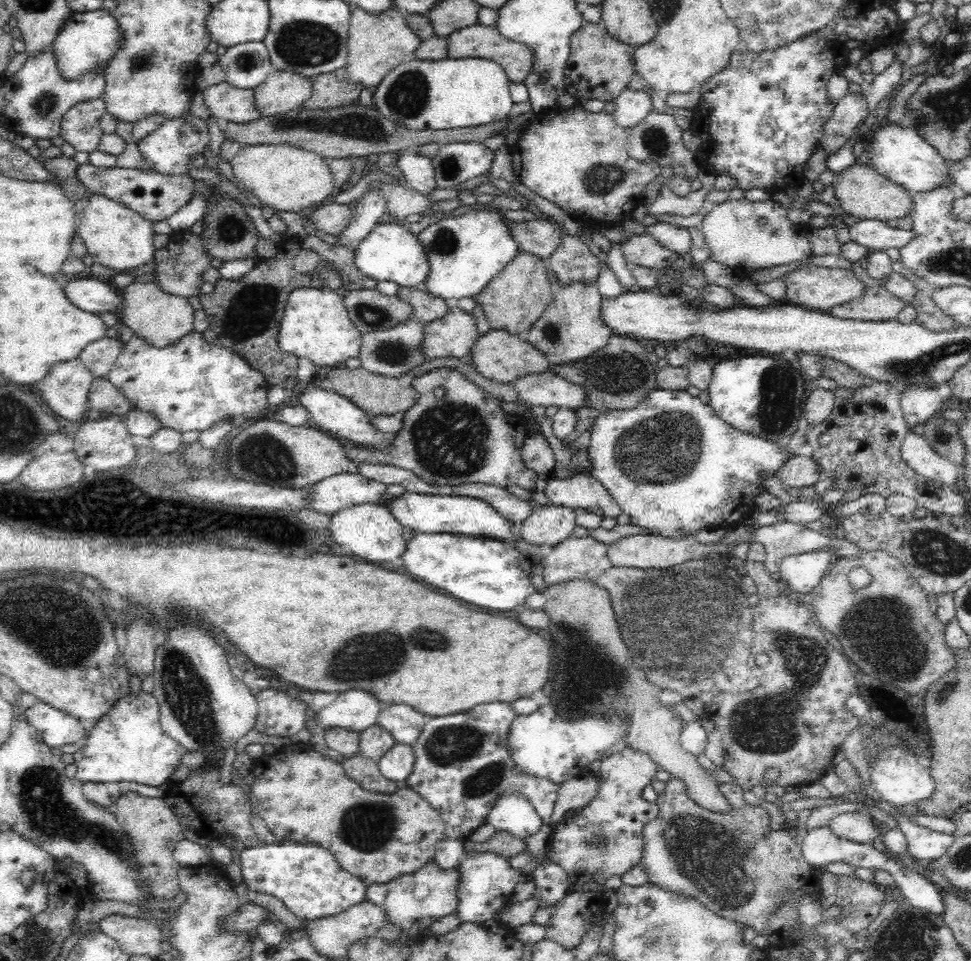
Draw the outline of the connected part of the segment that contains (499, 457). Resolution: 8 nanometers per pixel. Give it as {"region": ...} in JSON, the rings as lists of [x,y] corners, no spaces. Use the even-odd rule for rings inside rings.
{"region":[[[436,368],[419,376],[414,376],[411,387],[418,393],[418,400],[414,406],[400,414],[402,428],[390,436],[390,448],[376,449],[367,447],[367,457],[364,463],[390,464],[409,470],[418,475],[424,482],[436,486],[456,486],[459,484],[490,484],[497,487],[516,484],[524,490],[534,491],[539,476],[524,466],[520,454],[522,440],[528,436],[526,430],[512,429],[512,422],[516,416],[505,413],[501,405],[491,393],[484,391],[464,375],[450,368]],[[436,388],[443,389],[441,398],[434,395]]]}

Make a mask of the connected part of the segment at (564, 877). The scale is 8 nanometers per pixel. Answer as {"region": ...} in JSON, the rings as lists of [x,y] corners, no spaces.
{"region":[[[548,860],[540,862],[529,878],[535,882],[535,897],[539,898],[541,908],[550,909],[573,886],[568,873],[560,865]]]}

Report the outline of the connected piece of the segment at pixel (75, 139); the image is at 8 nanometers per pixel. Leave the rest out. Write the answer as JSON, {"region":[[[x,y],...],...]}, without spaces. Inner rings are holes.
{"region":[[[102,97],[88,98],[62,115],[59,135],[72,144],[76,152],[94,152],[103,135],[99,120],[107,113]]]}

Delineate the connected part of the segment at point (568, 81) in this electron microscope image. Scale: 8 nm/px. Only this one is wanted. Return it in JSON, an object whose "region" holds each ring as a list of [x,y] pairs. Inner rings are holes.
{"region":[[[602,22],[582,26],[570,37],[570,54],[563,78],[565,90],[579,103],[596,98],[614,101],[632,80],[635,72],[634,54],[634,47],[612,37]]]}

